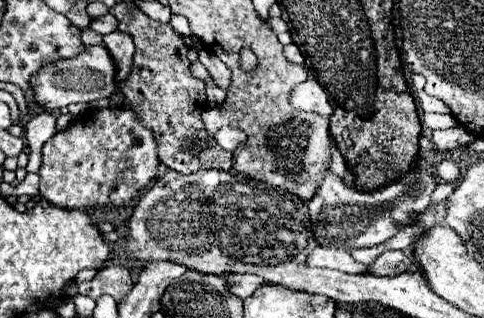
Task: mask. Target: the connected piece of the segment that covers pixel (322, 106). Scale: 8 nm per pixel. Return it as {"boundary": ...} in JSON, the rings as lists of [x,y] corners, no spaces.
{"boundary":[[[312,76],[306,82],[298,84],[290,92],[288,100],[296,110],[302,110],[302,112],[314,112],[314,114],[320,114],[320,116],[332,114],[332,106],[328,102],[326,92],[322,90],[322,86]]]}

